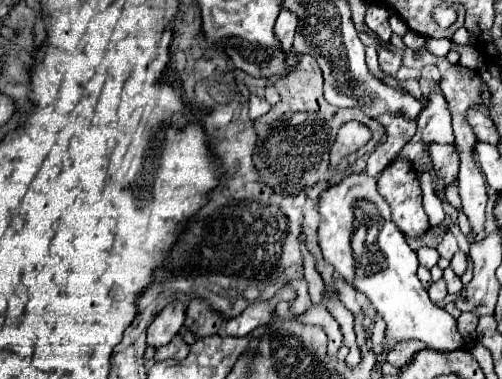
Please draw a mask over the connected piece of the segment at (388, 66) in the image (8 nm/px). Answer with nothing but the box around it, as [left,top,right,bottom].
[378,37,406,75]

